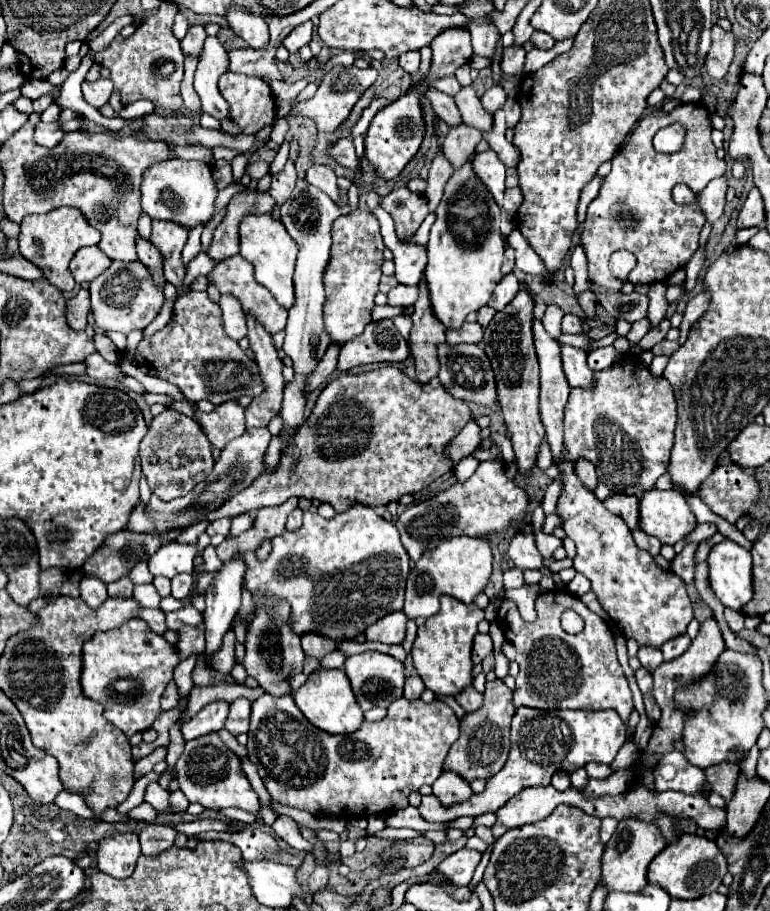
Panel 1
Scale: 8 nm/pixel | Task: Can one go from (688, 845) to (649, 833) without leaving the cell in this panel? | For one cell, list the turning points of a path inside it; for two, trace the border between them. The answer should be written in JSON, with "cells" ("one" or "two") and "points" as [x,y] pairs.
{"cells":"two","points":[[648,883],[647,872],[649,864],[653,861],[653,858],[655,858],[655,856],[659,854],[659,852],[662,852],[668,846],[668,843]]}

